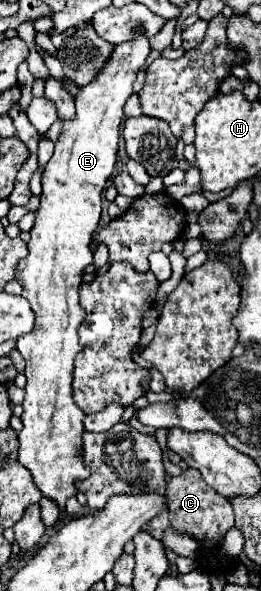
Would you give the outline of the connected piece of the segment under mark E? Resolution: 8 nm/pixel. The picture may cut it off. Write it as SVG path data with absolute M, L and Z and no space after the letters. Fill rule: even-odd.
M141 27L135 29L135 37L127 43L115 45L107 63L103 69L95 75L95 79L79 87L79 93L75 95L75 107L77 115L75 121L65 121L61 135L55 143L55 153L45 165L43 171L43 193L41 193L41 205L35 213L35 225L31 229L31 241L29 255L19 261L17 265L17 281L23 287L23 297L31 303L31 309L37 317L35 329L31 333L25 333L17 339L17 349L25 359L25 401L23 401L23 429L19 433L19 463L27 467L33 475L35 485L39 491L55 501L61 511L65 511L65 503L69 497L77 495L77 481L83 481L89 477L89 467L83 461L83 419L85 413L77 407L73 399L73 359L83 349L79 345L77 329L85 317L81 305L79 305L79 285L81 277L87 265L93 261L91 251L91 237L99 225L101 219L101 191L107 183L107 179L113 173L115 159L117 159L117 143L119 143L119 125L123 119L123 105L133 95L133 81L137 77L137 71L145 65L147 55L151 53L149 37L143 33Z

